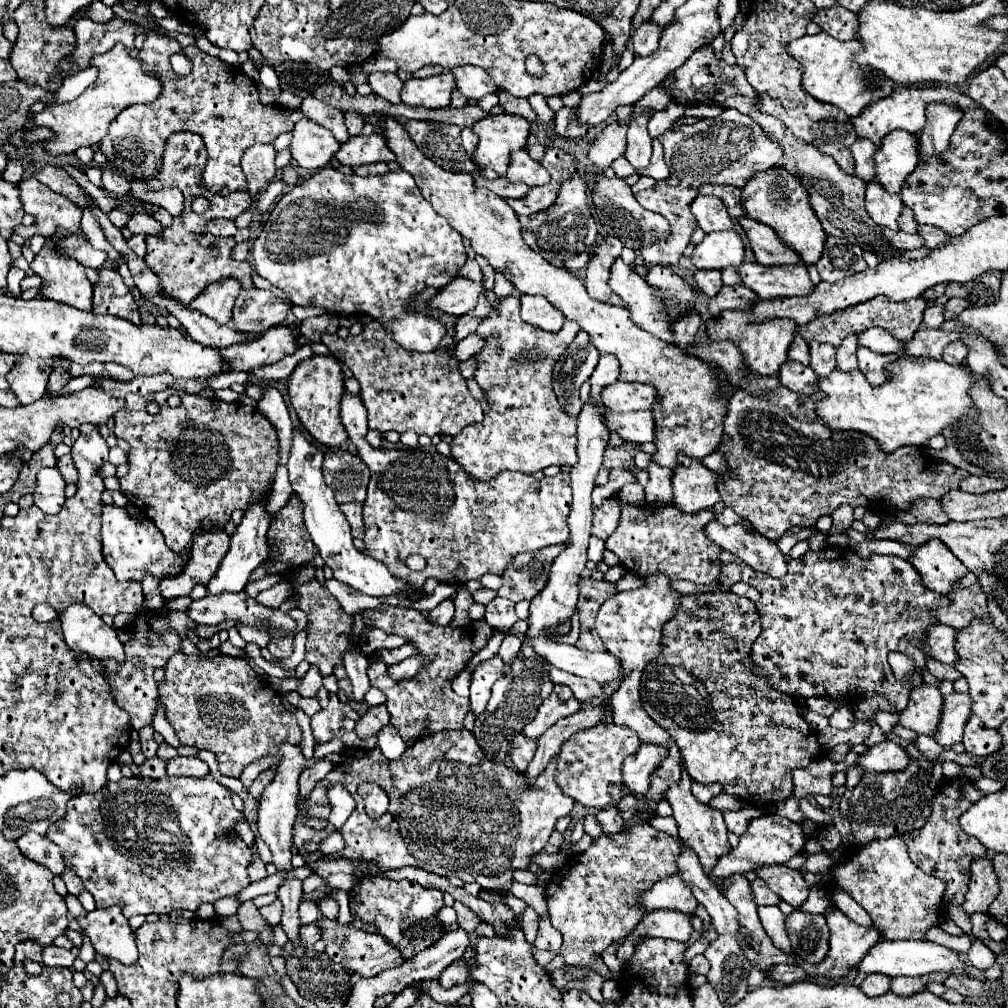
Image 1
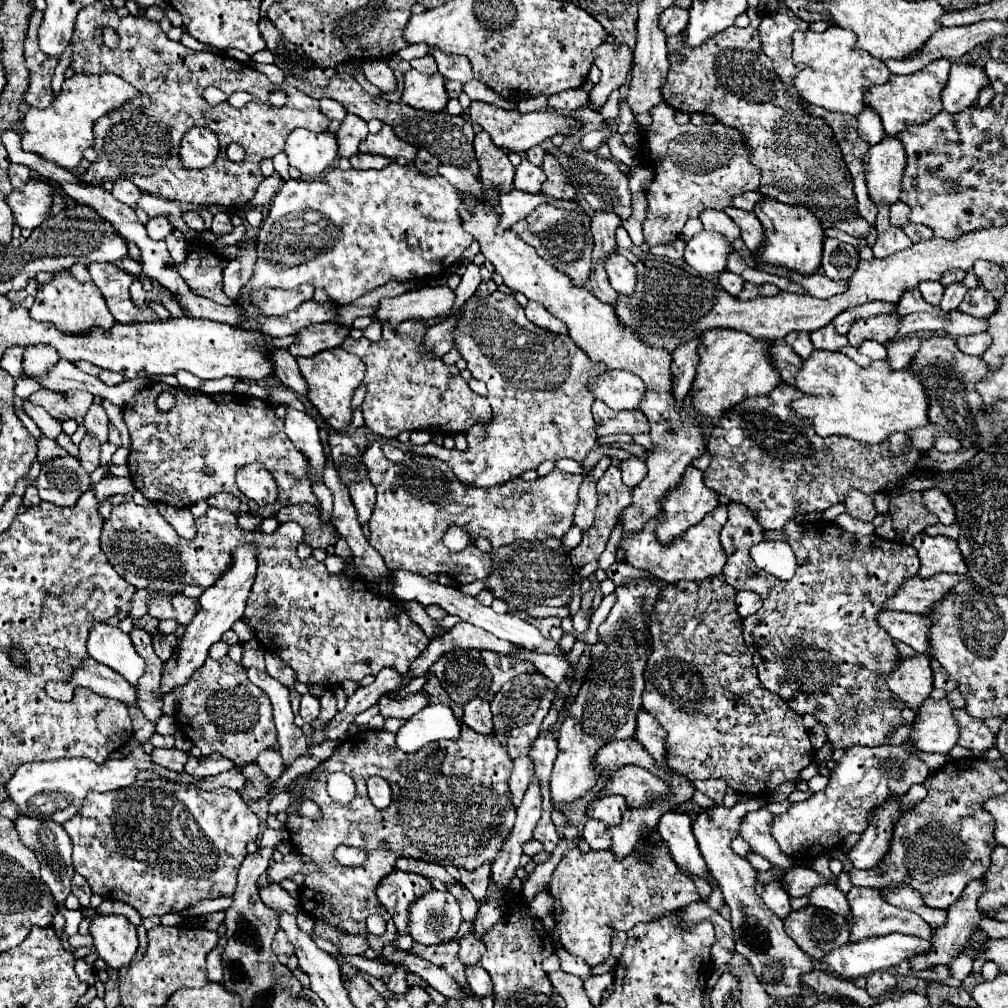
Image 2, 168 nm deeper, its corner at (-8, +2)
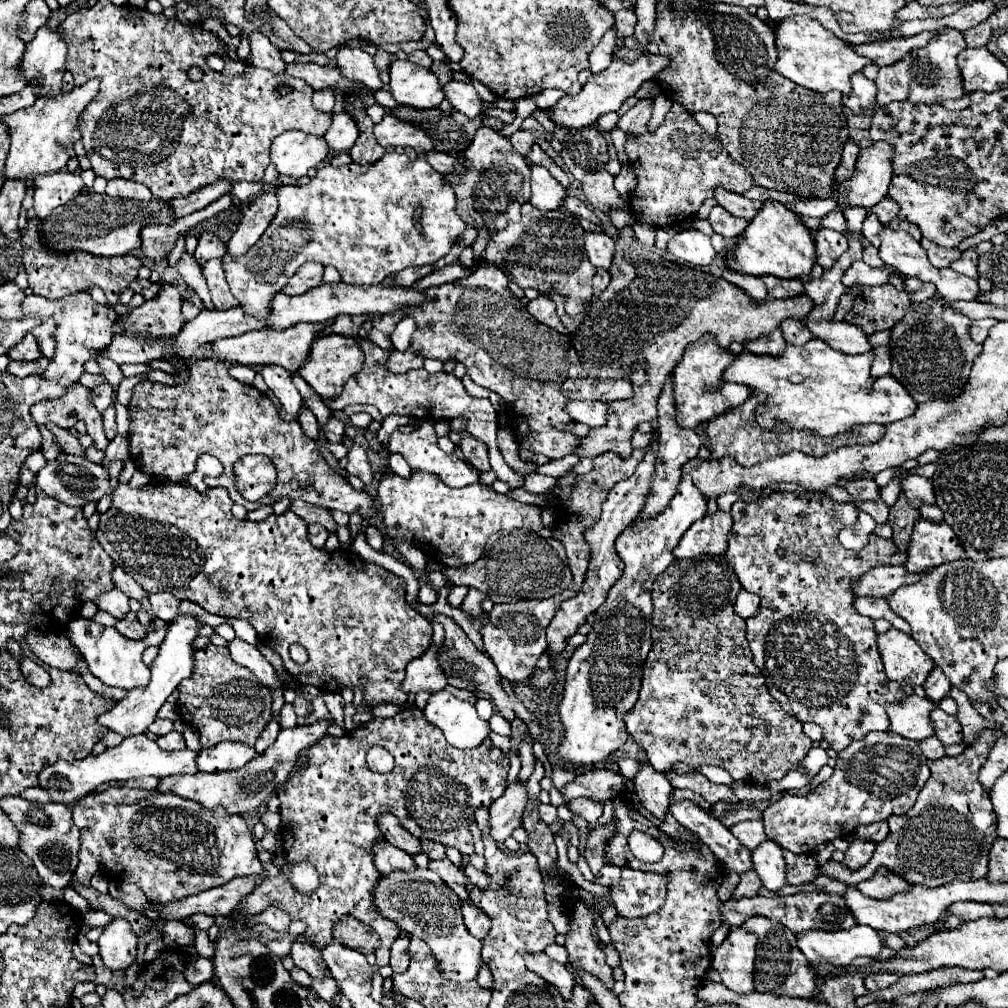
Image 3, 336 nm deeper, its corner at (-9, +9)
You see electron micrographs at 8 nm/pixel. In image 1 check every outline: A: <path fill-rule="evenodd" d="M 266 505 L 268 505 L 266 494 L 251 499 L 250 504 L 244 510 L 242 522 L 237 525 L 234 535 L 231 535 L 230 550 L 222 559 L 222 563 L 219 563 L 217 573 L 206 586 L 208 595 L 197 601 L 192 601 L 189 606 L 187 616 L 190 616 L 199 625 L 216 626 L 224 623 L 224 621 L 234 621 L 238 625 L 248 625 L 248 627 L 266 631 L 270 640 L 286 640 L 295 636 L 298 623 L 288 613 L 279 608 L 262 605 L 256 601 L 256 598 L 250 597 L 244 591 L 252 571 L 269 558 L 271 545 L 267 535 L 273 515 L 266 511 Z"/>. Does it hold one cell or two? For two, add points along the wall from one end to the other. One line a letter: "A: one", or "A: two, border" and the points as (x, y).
A: two, border (243, 590), (225, 591), (208, 594)

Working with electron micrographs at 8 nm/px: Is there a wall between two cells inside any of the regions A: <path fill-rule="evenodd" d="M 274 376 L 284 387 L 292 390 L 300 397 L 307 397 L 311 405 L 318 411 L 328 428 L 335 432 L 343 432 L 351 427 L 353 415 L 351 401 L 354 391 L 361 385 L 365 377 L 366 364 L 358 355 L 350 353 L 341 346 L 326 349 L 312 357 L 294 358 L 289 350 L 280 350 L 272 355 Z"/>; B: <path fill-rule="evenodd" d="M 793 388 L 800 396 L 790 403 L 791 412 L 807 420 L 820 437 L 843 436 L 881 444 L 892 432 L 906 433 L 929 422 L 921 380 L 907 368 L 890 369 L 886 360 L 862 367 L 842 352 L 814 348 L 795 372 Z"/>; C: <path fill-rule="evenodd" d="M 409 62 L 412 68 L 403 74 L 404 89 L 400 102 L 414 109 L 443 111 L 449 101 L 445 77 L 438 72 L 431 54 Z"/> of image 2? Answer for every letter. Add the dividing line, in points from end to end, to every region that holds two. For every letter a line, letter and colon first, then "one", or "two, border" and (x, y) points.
A: two, border (296, 358), (299, 372), (307, 385), (307, 397)
B: one
C: two, border (412, 68), (428, 74), (438, 72)

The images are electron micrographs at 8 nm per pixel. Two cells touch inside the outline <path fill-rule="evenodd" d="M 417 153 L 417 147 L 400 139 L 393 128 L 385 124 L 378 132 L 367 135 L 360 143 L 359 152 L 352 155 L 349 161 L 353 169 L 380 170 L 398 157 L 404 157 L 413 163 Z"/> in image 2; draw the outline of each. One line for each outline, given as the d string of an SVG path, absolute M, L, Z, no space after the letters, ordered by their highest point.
M385 124L378 132L367 135L366 139L360 143L359 152L382 155L391 160L404 157L413 163L419 150L414 145L400 139L394 133L393 128Z
M355 153L349 158L350 163L352 163L353 169L359 170L369 170L375 169L380 170L383 167L387 167L391 162L391 159L383 157L382 155L376 155L371 153Z

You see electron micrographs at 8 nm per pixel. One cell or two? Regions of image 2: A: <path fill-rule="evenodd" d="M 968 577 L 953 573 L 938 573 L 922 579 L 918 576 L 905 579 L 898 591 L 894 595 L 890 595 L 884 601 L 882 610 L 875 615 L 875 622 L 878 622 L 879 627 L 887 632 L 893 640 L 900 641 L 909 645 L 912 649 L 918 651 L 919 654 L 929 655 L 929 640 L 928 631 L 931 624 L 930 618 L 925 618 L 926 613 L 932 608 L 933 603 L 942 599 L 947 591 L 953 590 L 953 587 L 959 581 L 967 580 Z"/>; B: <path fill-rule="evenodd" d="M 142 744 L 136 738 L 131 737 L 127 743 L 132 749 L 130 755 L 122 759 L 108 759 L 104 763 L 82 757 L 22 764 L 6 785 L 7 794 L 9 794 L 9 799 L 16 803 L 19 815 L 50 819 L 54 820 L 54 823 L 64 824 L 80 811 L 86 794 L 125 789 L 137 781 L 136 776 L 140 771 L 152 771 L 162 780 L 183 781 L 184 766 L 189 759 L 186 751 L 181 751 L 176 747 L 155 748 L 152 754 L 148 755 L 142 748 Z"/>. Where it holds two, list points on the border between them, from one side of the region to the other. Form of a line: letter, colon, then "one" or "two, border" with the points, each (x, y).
A: two, border (882, 610), (901, 610), (924, 616)
B: two, border (151, 755), (150, 757), (156, 764), (176, 770), (182, 775)

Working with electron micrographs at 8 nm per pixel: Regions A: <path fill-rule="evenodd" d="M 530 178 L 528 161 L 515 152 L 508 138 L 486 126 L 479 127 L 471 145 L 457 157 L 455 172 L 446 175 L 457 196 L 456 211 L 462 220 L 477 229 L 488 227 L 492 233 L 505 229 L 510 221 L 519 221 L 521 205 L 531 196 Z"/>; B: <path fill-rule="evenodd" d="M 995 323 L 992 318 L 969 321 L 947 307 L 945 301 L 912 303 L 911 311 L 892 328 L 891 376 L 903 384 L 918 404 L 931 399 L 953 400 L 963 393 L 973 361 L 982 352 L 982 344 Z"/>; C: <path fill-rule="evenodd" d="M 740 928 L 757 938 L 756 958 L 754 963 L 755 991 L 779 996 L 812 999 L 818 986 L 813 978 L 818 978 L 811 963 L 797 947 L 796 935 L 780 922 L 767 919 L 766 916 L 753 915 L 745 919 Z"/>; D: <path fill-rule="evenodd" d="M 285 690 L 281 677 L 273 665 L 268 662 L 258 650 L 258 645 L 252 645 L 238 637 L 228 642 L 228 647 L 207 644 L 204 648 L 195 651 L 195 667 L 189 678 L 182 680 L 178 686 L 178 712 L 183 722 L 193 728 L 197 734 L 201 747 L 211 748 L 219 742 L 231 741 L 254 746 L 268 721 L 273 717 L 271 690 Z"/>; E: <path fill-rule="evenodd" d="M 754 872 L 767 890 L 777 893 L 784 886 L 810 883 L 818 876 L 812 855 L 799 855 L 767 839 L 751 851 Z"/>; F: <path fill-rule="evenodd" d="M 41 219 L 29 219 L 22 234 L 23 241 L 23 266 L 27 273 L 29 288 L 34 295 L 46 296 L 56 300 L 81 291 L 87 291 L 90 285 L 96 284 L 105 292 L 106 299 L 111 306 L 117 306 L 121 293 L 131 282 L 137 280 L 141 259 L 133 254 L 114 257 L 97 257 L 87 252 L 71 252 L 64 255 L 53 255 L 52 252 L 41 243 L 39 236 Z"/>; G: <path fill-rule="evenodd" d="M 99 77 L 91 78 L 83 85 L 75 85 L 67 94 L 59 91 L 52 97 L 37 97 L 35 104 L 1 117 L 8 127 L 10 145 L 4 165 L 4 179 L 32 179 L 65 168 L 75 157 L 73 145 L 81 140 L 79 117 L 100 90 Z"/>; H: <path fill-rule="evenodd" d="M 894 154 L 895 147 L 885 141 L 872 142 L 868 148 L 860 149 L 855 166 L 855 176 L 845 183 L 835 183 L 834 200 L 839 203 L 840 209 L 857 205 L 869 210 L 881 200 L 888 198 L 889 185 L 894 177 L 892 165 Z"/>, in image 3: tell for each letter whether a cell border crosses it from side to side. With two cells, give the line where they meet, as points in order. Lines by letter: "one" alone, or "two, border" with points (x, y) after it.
A: one
B: two, border (971, 321), (967, 330), (969, 336), (981, 345)
C: one
D: two, border (228, 647), (227, 651), (230, 657), (235, 662), (246, 667), (260, 683), (270, 690)
E: two, border (782, 848), (782, 856), (785, 862), (785, 881), (788, 884)
F: one
G: one
H: one

